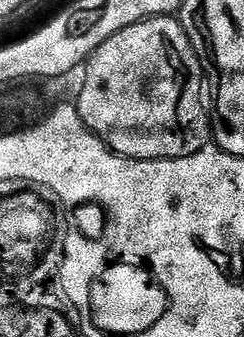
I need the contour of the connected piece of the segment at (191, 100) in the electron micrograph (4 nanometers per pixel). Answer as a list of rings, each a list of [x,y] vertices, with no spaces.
[[[177,17],[145,18],[143,22],[137,22],[120,32],[116,32],[116,36],[108,36],[108,40],[104,40],[104,44],[100,44],[100,48],[96,48],[94,55],[86,61],[85,70],[86,79],[82,82],[82,91],[79,92],[78,98],[76,97],[78,115],[82,117],[86,127],[114,153],[121,154],[124,158],[134,158],[137,162],[155,162],[158,158],[192,156],[196,152],[200,152],[205,146],[211,145],[212,118],[208,113],[207,103],[206,106],[202,103],[202,82],[204,83],[202,66],[198,62],[198,53],[192,48],[181,21]]]

